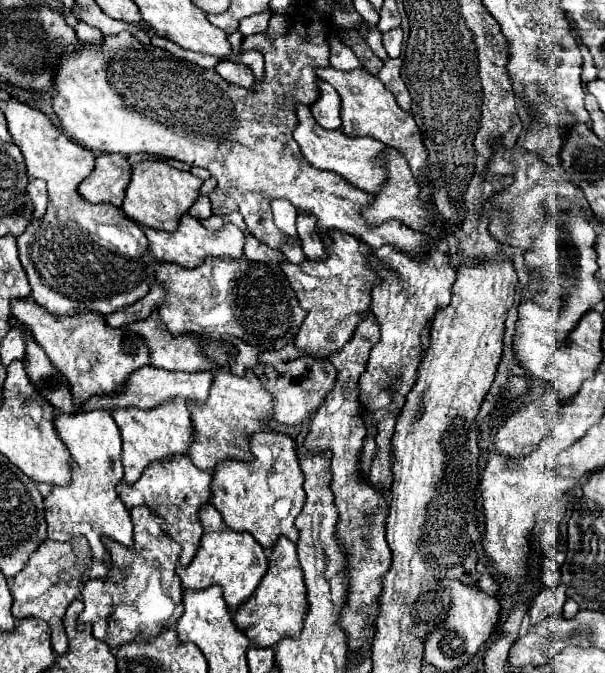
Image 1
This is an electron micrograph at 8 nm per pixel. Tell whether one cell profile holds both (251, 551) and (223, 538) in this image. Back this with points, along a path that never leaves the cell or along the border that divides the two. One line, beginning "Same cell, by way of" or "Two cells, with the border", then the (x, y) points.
Same cell, by way of (226, 549)

